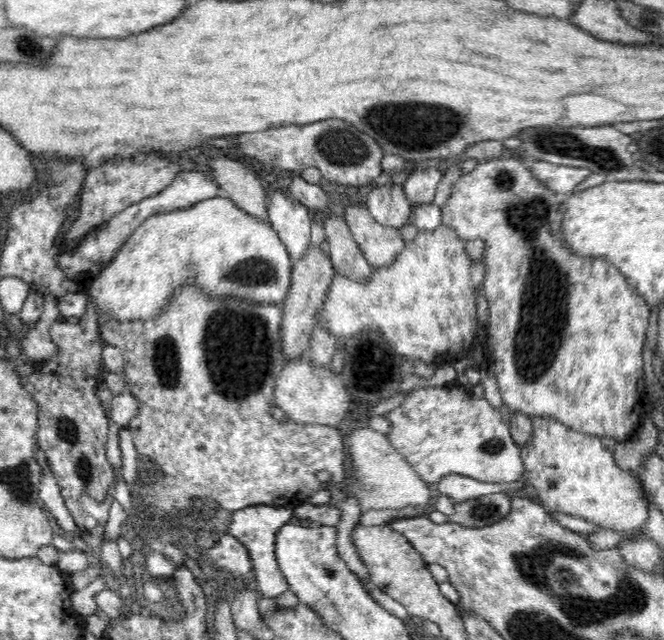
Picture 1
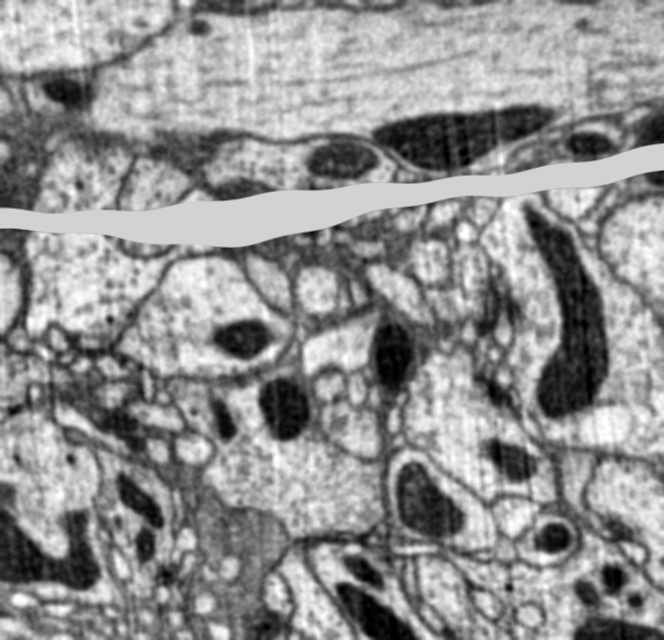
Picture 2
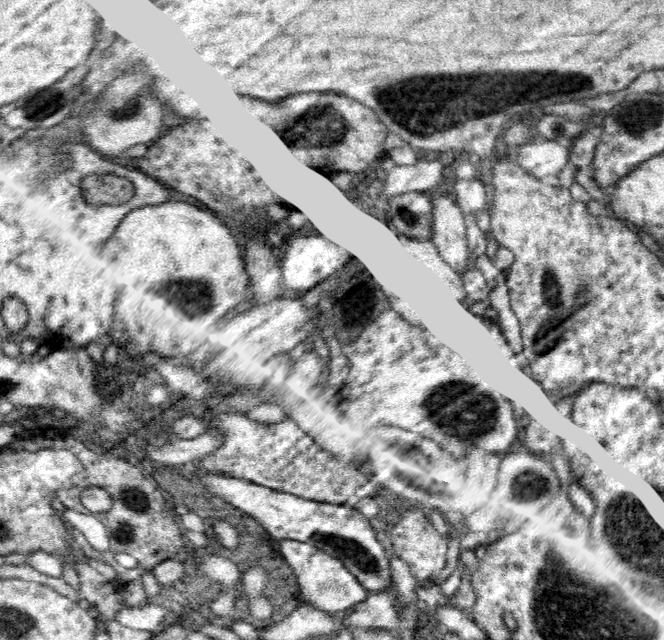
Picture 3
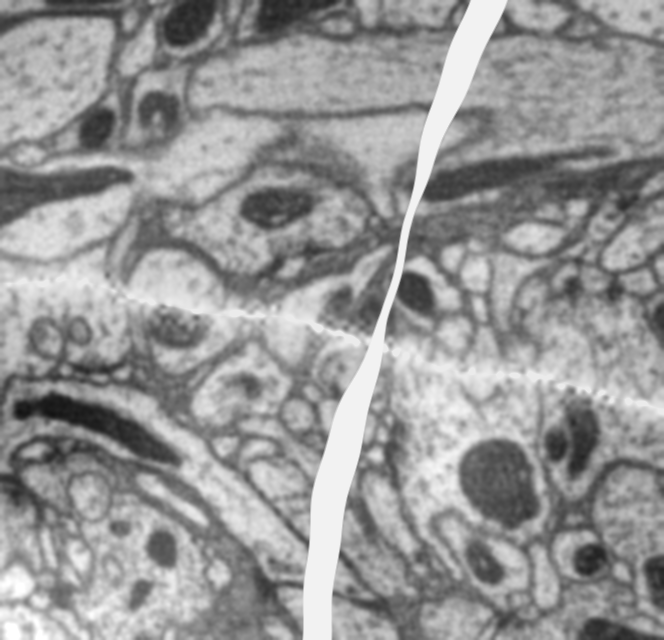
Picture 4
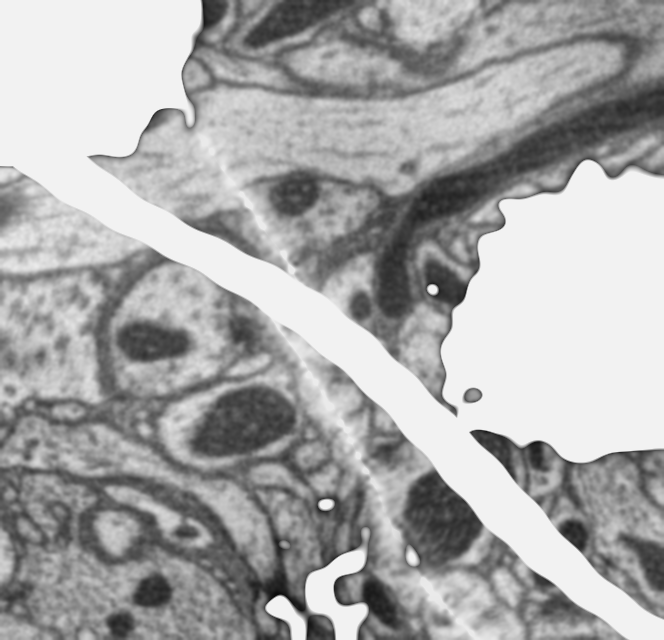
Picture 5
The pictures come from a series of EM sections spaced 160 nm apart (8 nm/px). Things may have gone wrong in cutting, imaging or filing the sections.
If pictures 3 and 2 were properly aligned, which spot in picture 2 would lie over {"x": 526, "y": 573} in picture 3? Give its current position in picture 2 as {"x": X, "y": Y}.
{"x": 556, "y": 612}

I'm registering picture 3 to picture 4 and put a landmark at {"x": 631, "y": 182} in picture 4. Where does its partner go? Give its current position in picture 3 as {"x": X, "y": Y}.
{"x": 595, "y": 107}

